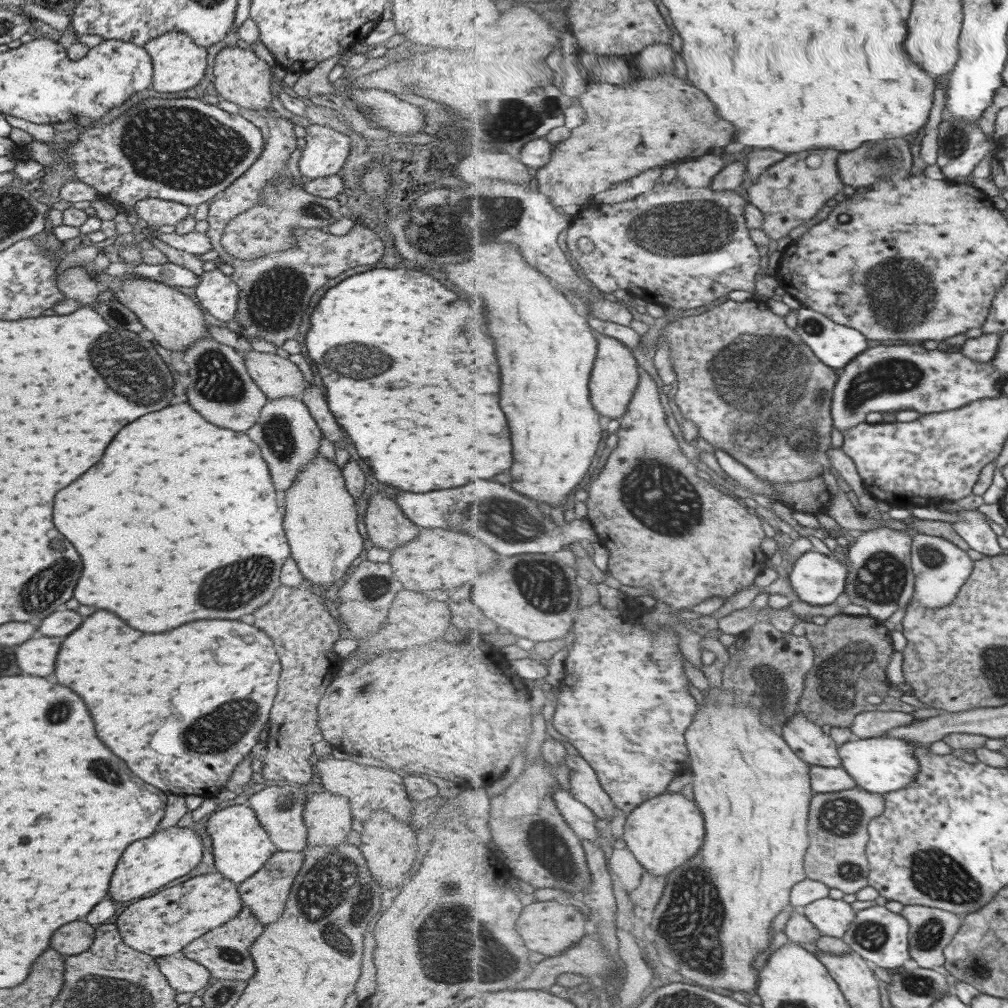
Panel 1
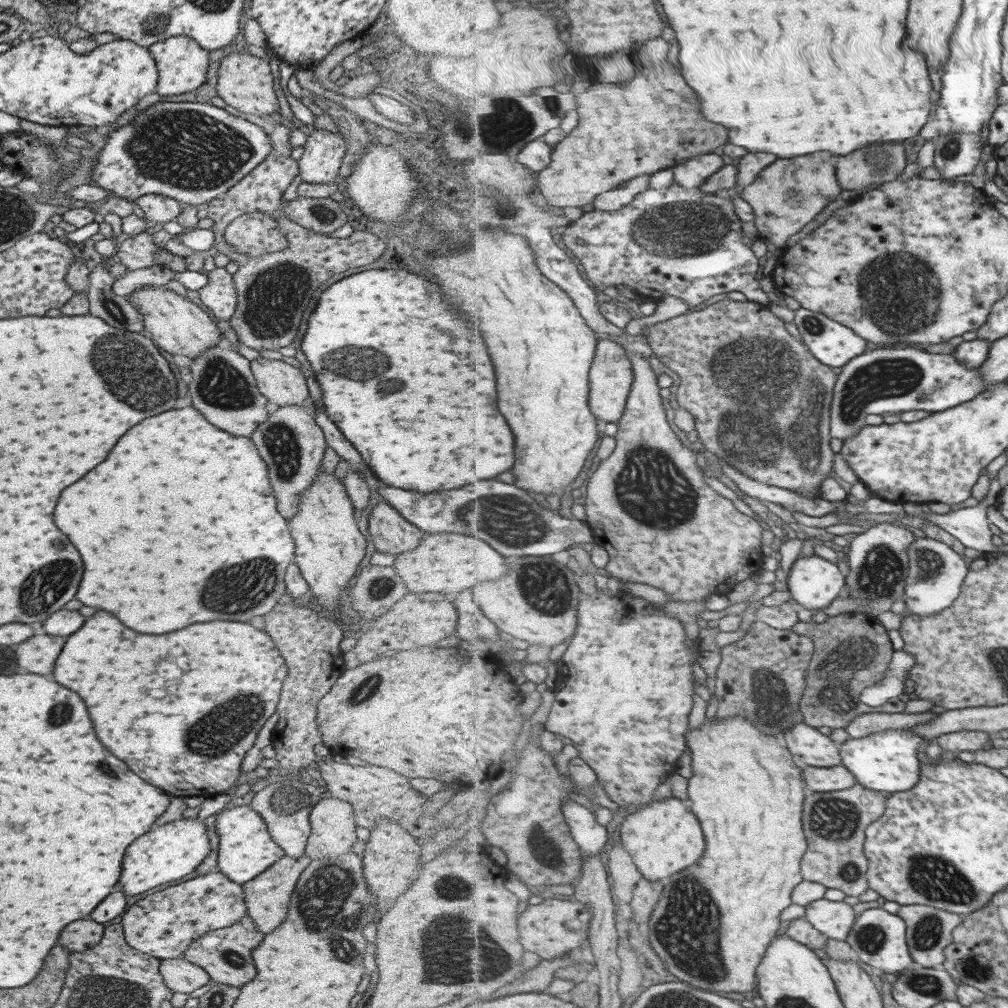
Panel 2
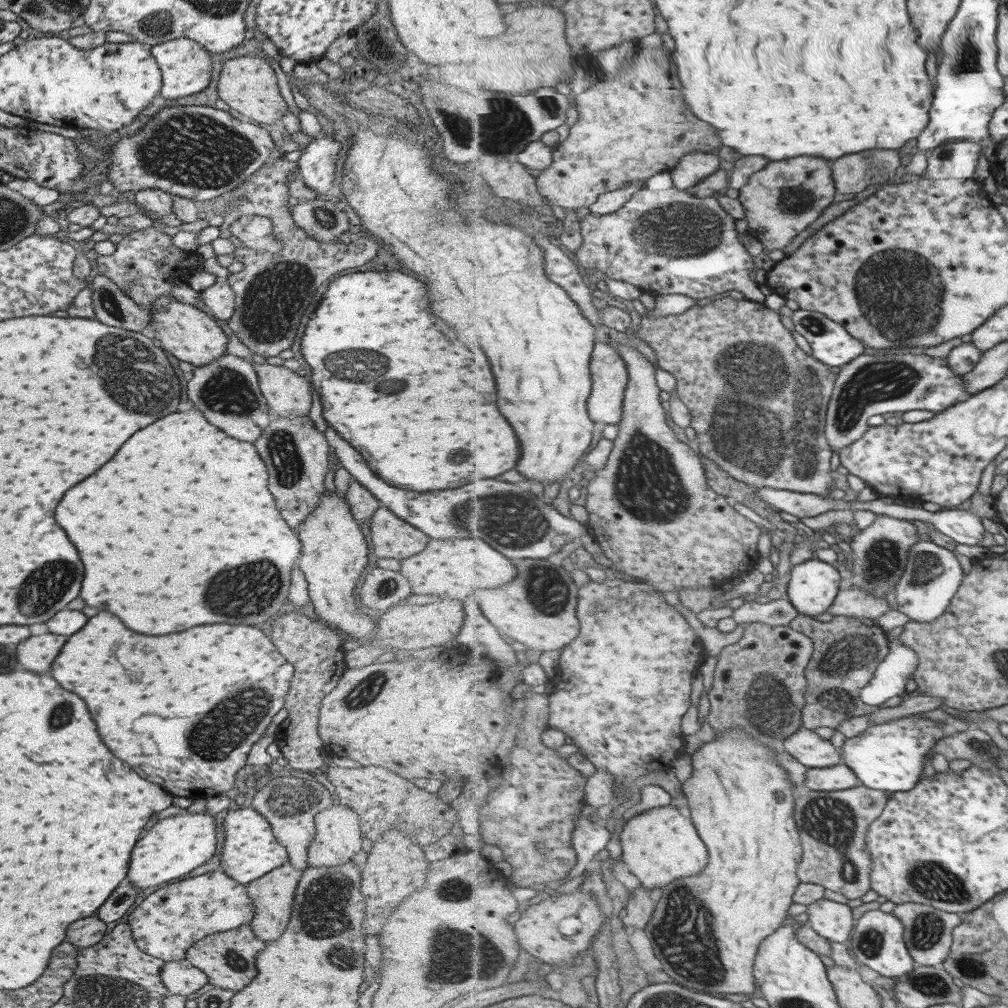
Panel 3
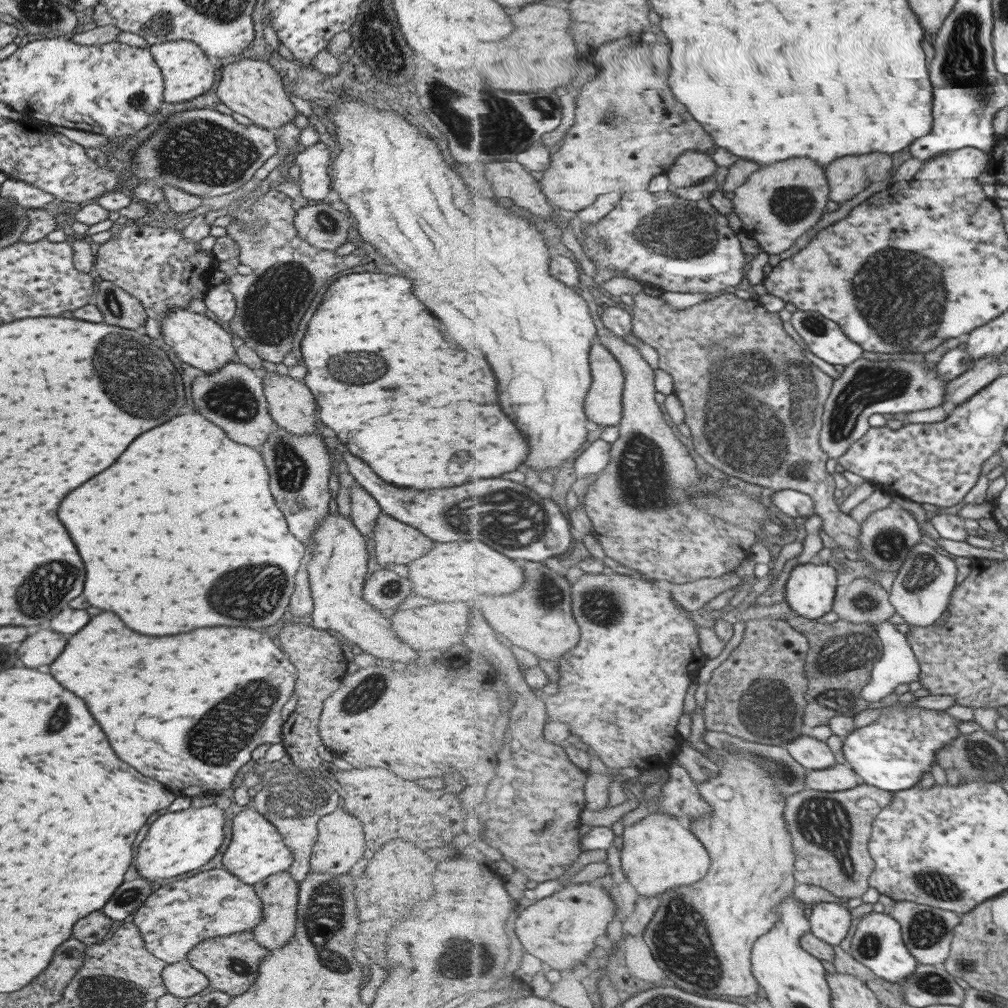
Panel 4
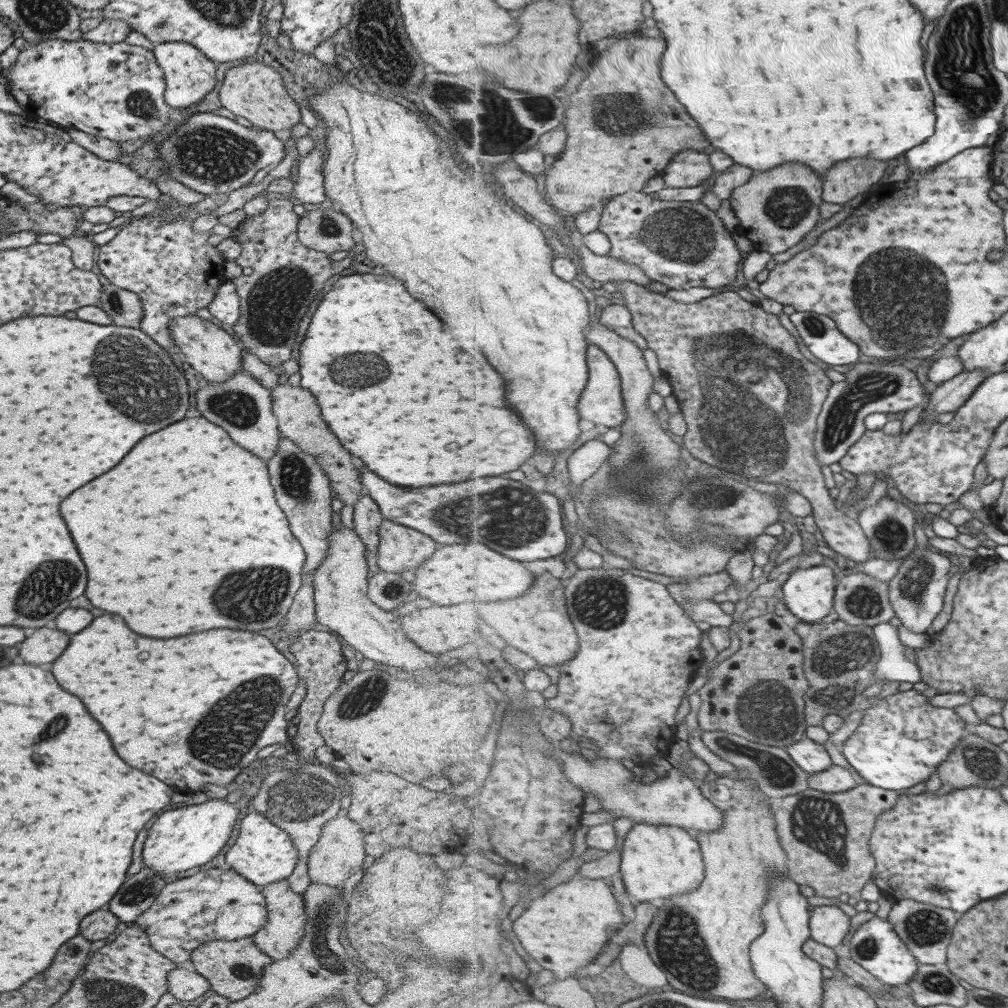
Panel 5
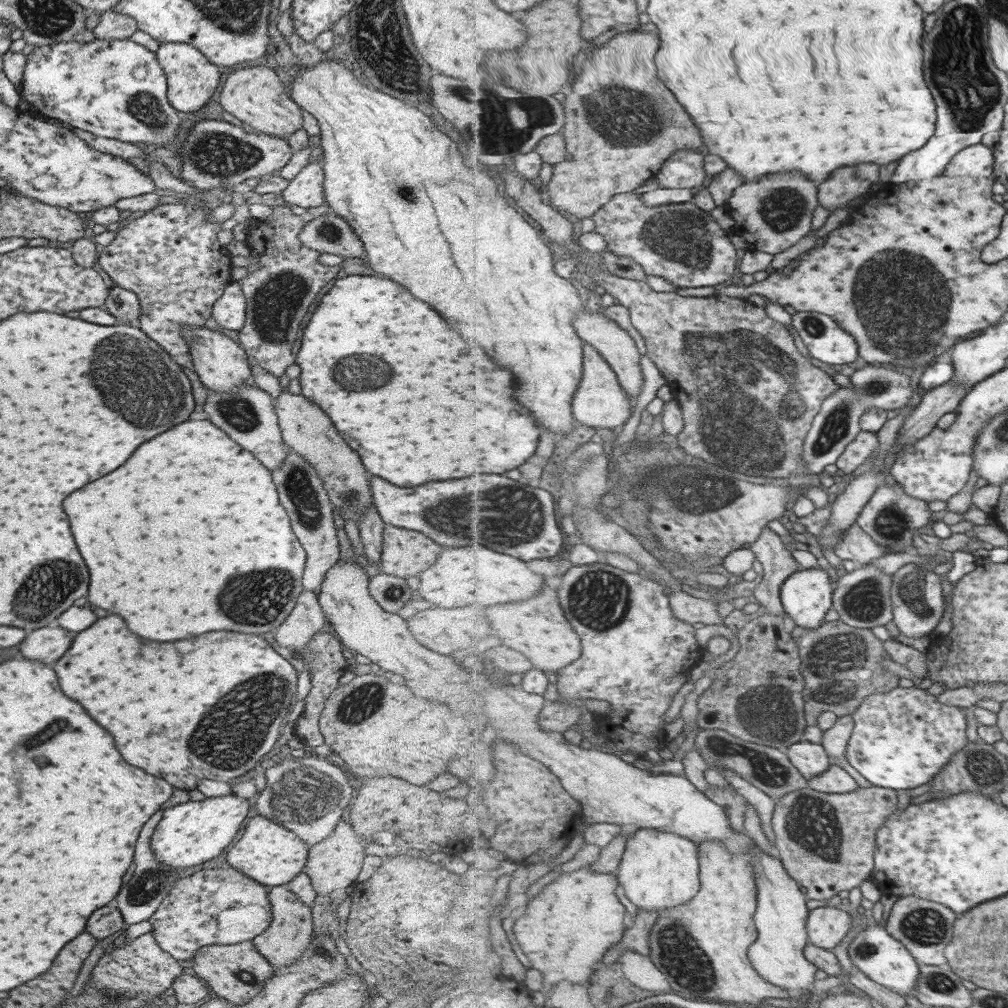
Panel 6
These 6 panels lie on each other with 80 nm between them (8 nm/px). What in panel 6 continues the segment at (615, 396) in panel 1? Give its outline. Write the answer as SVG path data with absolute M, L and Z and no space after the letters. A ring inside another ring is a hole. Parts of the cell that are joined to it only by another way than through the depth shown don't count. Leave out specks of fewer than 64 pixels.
M589 343L584 345L583 381L572 403L575 418L580 420L581 424L594 429L608 428L618 431L631 418L634 405L622 382L618 380L618 374L598 348Z

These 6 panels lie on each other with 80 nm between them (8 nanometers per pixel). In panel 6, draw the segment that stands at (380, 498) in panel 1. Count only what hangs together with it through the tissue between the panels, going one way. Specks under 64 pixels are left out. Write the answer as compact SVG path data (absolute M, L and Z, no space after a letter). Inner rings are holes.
M384 523L379 570L396 577L415 577L437 558L443 546L419 531Z

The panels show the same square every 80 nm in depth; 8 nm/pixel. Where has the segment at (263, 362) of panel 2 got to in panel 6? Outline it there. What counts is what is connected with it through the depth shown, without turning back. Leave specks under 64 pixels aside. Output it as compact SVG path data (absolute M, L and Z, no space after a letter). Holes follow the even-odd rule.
M283 389L273 399L273 405L285 447L302 456L315 469L317 476L325 483L333 510L339 511L343 520L352 520L356 524L356 520L361 518L372 502L367 474L359 462L359 456L351 452L351 448L347 448L347 444L331 426L329 418L305 396L295 395Z

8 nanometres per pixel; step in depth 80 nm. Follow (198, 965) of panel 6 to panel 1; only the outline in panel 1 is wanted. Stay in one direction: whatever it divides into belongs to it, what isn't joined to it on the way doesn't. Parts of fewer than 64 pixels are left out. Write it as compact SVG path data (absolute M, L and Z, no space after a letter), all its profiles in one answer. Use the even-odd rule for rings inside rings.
M242 906L230 921L198 936L186 944L180 950L180 954L204 966L210 972L211 977L246 981L254 973L254 964L251 955L247 952L247 946L260 935L262 927L263 925L252 915L249 907Z

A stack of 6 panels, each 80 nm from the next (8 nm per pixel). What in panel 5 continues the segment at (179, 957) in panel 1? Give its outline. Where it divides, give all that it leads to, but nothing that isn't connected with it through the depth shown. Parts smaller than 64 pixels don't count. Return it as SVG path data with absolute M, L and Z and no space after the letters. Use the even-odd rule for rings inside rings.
M173 967L166 974L167 989L177 1000L193 1000L210 990L210 984L197 971Z

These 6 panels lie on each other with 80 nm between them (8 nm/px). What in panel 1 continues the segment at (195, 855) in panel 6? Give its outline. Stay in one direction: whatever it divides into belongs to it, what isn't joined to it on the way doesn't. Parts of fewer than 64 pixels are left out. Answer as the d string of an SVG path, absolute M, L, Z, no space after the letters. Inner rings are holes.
M173 825L163 831L154 831L151 836L137 840L125 848L123 856L117 860L115 872L111 874L107 896L119 904L140 899L147 892L187 874L201 860L202 851L201 838L193 831L193 827Z

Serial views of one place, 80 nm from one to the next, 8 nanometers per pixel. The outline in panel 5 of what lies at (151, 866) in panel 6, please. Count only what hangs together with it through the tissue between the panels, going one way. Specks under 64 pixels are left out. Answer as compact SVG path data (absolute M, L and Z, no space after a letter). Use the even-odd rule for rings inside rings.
M146 866L141 868L139 872L127 878L119 892L109 900L109 912L121 922L134 923L137 916L146 911L155 900L163 885L166 885L163 878L165 877L159 876Z

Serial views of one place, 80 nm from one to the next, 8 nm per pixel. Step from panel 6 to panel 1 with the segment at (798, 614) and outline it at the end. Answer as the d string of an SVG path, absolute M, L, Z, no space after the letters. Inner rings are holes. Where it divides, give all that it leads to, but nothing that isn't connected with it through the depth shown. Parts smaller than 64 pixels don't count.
M809 550L792 566L789 575L797 598L812 605L828 605L845 592L847 566L839 559Z

